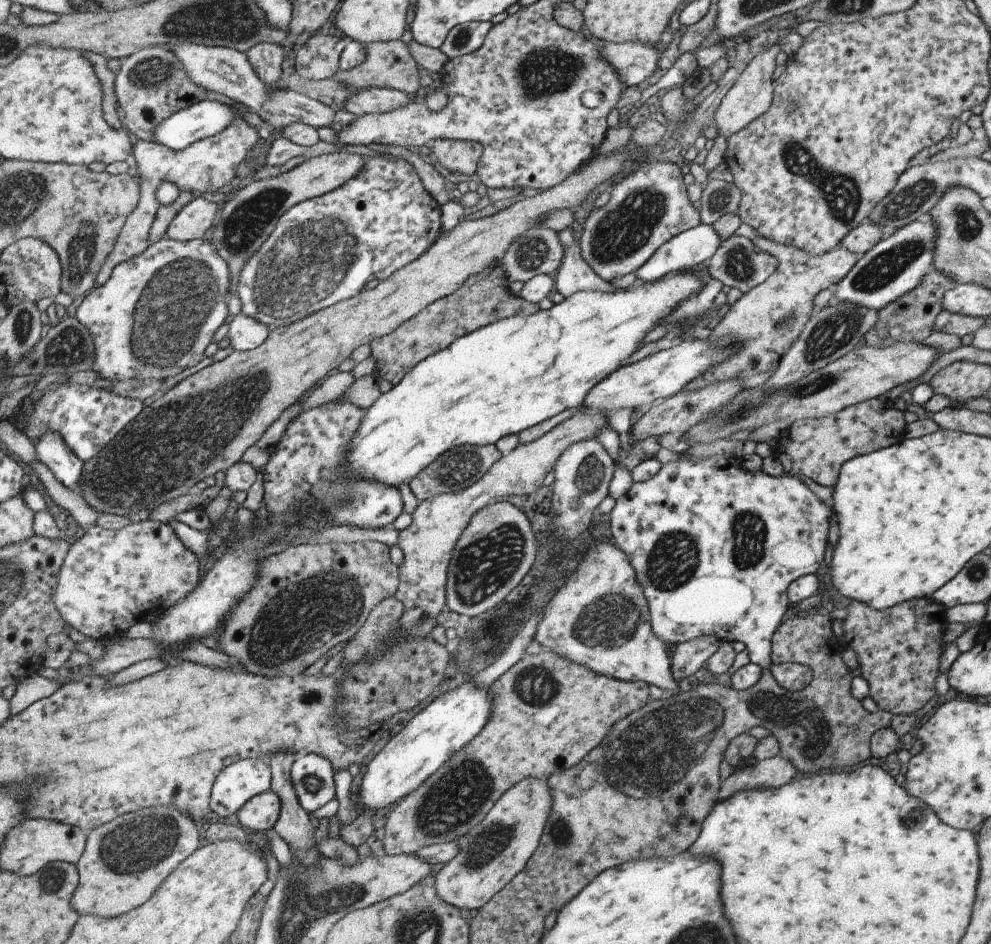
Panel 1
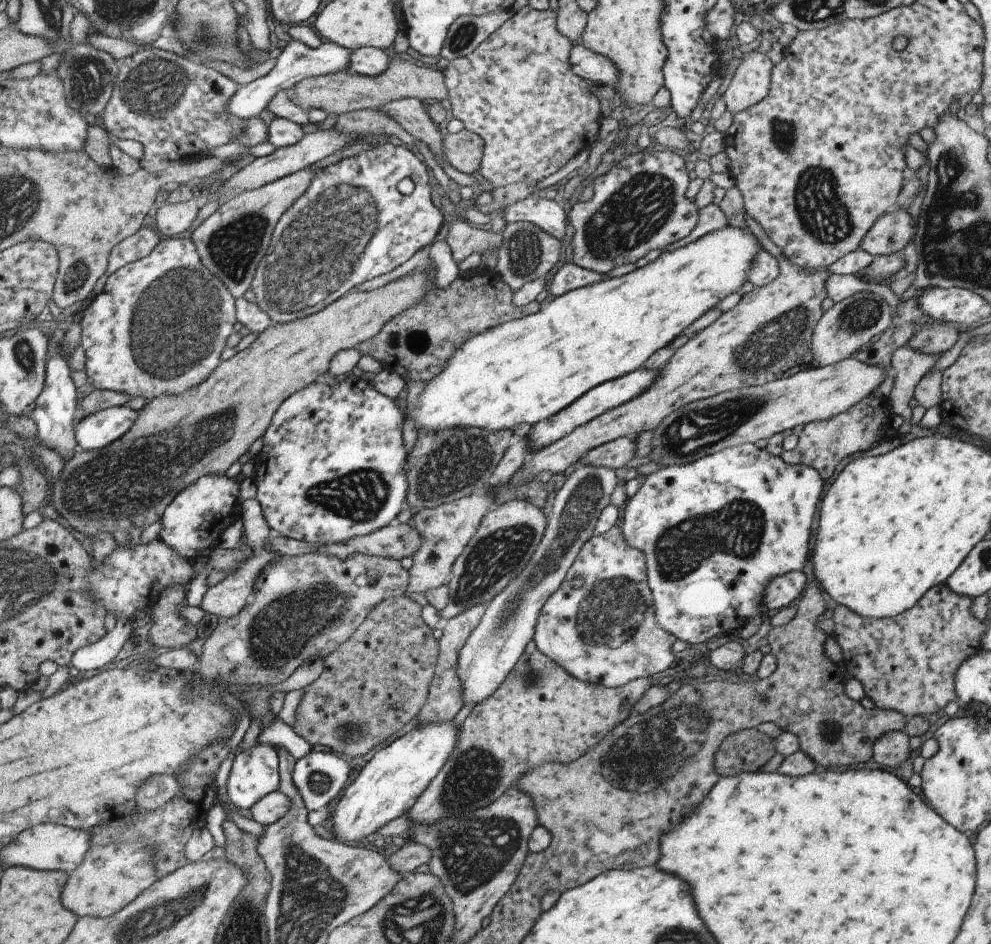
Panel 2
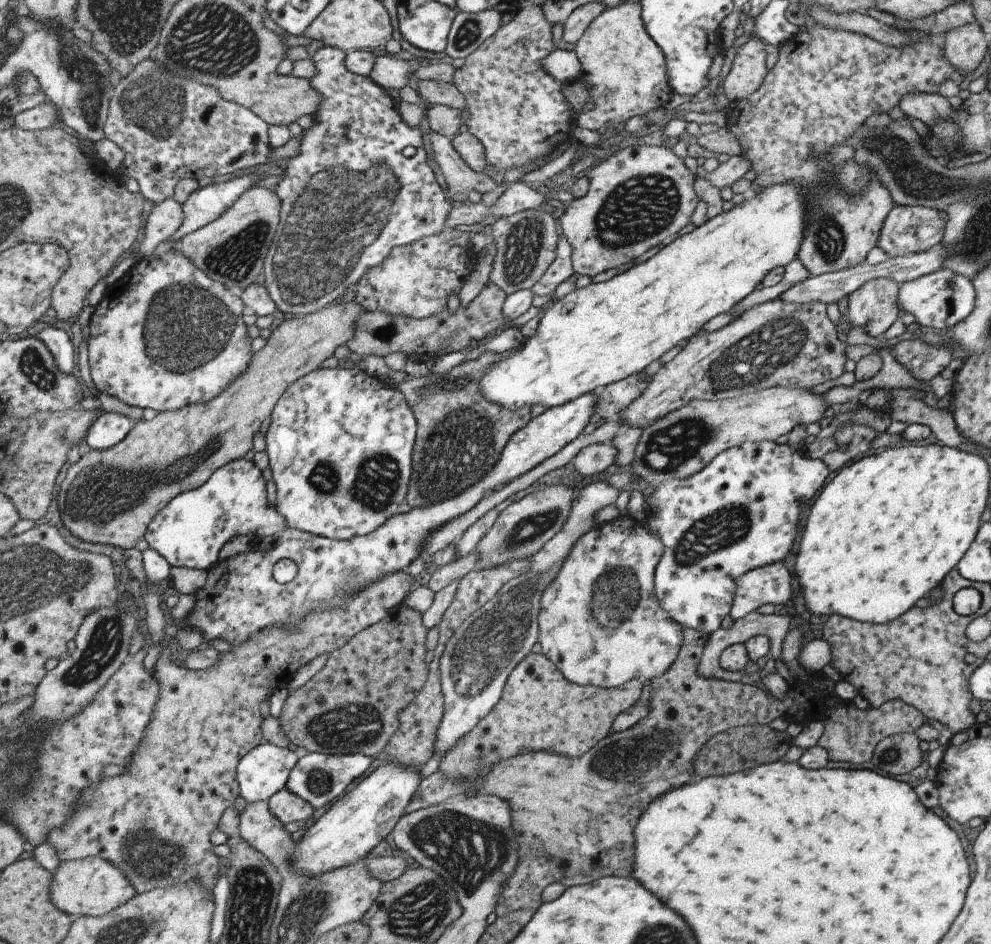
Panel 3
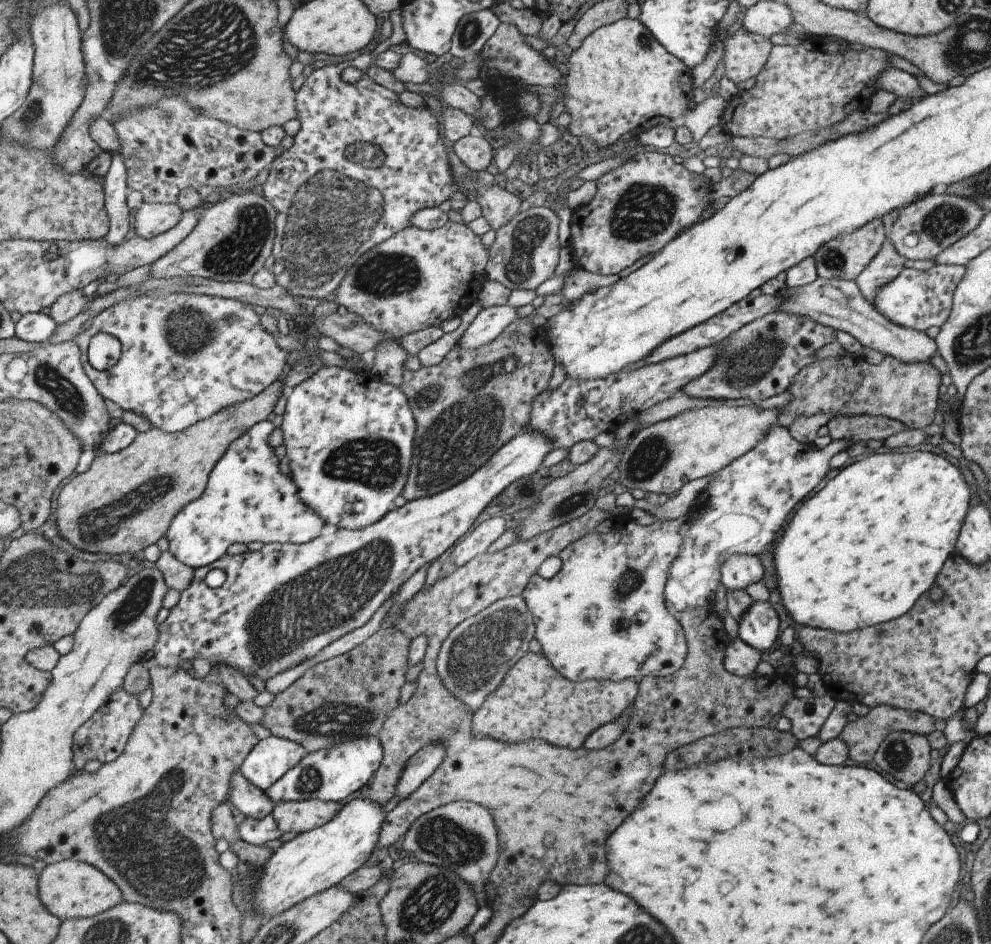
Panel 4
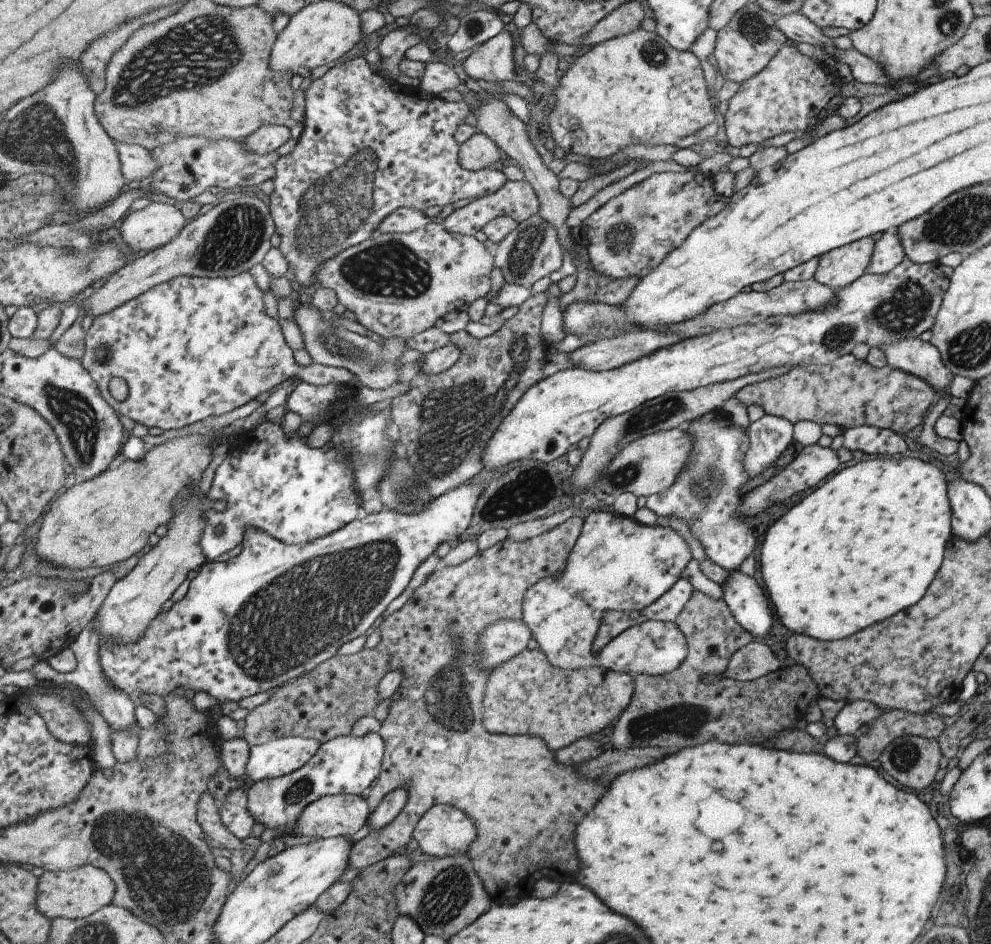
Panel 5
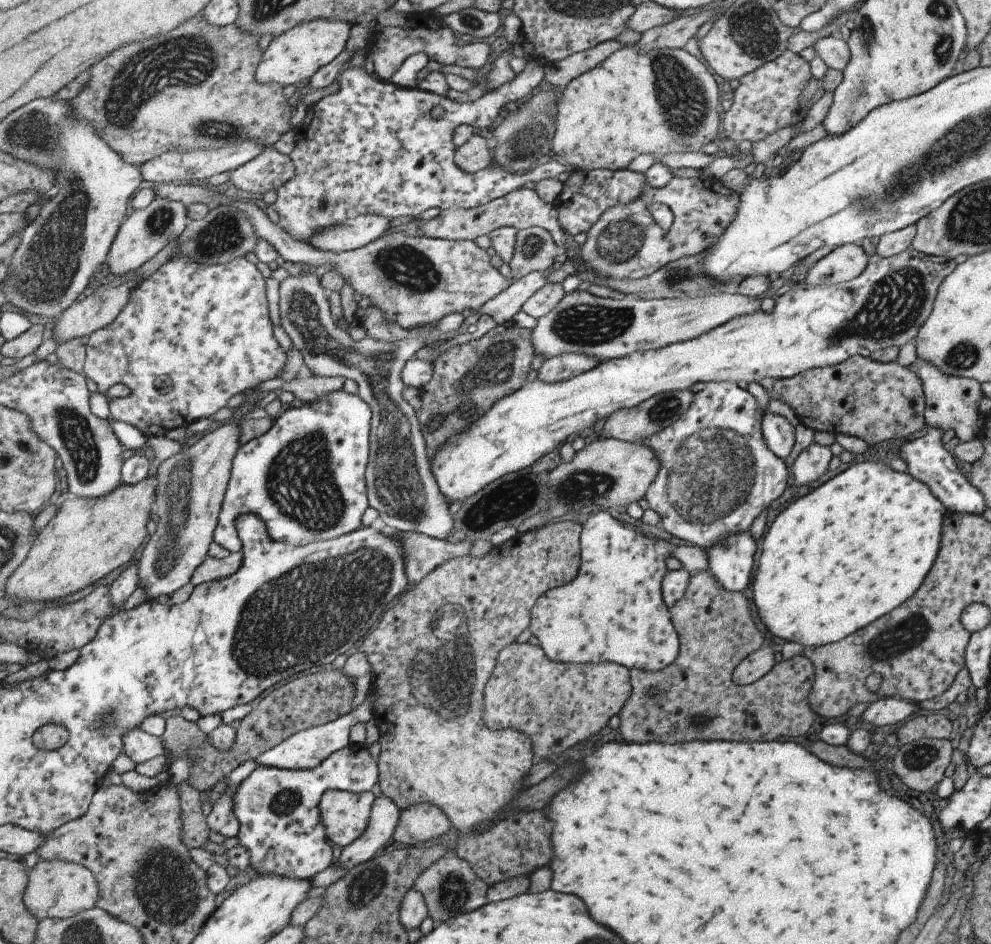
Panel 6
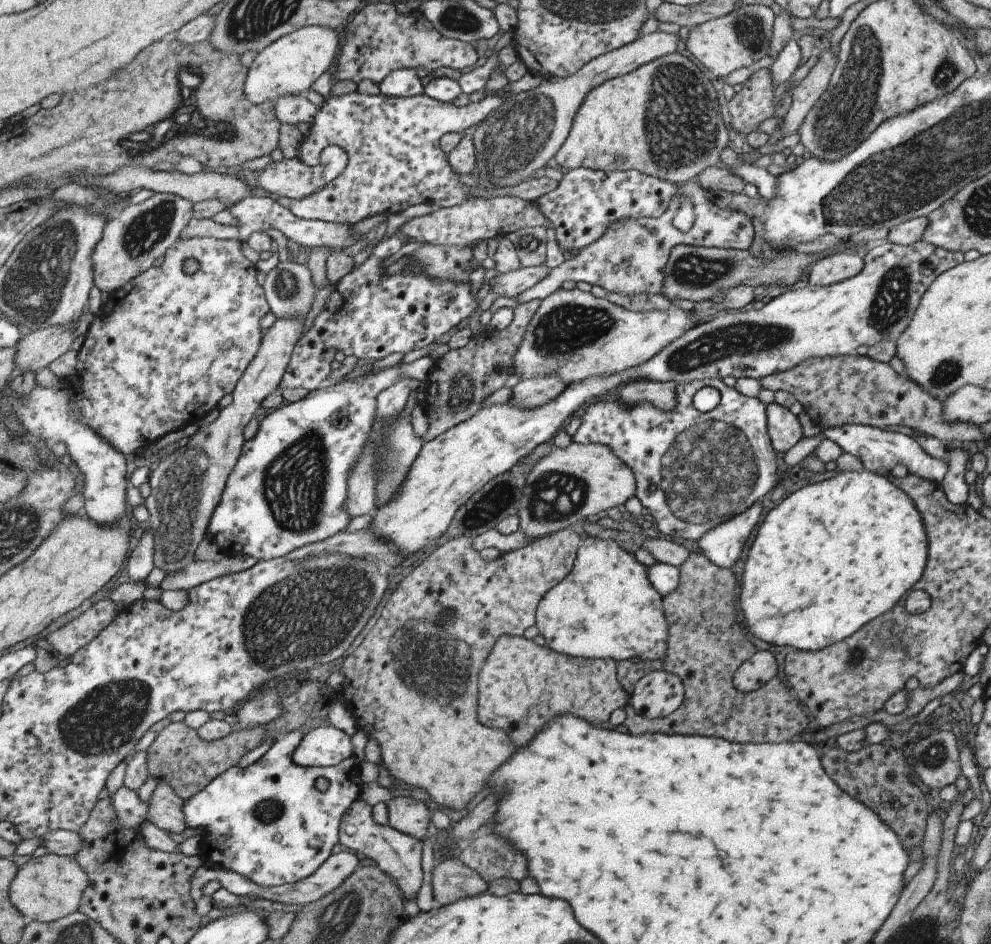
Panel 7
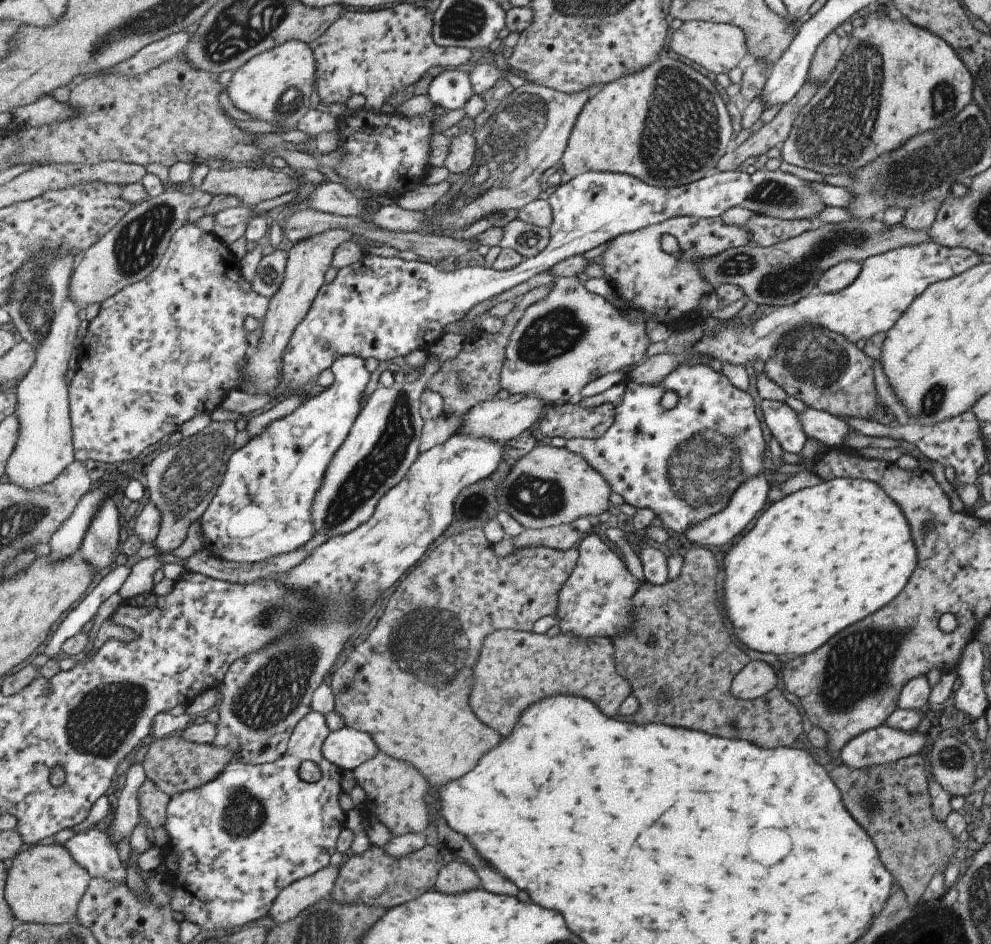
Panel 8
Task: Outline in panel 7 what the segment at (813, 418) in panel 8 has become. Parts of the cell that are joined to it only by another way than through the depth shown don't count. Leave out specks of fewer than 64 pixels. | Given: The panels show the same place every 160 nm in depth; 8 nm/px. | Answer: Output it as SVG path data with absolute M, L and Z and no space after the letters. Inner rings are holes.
M842 424L835 427L823 427L820 432L822 437L834 442L842 452L853 454L861 460L865 471L874 471L875 469L885 469L890 471L895 464L907 465L908 473L918 477L933 481L940 486L942 478L945 476L946 463L944 460L930 458L918 445L915 440L909 436L879 427L870 427L869 425Z

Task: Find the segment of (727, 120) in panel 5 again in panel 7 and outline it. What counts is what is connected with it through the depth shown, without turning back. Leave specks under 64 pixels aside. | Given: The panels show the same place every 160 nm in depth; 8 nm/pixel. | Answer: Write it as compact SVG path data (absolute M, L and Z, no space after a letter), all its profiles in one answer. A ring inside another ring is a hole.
M768 69L751 74L726 104L731 126L742 136L757 130L757 124L773 114L779 93L780 89L771 89Z

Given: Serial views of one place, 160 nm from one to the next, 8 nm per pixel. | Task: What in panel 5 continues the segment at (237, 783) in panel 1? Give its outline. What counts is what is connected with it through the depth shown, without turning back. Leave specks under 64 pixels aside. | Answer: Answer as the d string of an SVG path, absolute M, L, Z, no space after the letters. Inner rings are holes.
M283 737L264 745L250 746L247 775L254 782L285 776L305 766L321 746L322 742L313 737Z

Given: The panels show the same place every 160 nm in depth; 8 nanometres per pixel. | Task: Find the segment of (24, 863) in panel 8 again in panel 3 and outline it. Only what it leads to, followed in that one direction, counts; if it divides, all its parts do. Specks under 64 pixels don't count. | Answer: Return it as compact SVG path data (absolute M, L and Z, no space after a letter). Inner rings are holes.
M87 857L61 861L54 870L50 897L57 908L77 918L85 915L109 915L136 896L137 889L119 866L101 857Z

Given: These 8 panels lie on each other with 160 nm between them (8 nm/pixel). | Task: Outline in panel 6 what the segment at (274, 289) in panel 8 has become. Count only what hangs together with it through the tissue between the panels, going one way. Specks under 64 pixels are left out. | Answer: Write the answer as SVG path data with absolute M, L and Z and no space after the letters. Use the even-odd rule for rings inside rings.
M316 273L292 274L279 282L279 314L281 326L291 338L294 346L301 352L305 365L313 375L343 376L356 382L357 394L370 405L370 456L366 464L366 496L369 505L378 512L378 523L396 531L413 531L423 533L429 538L447 540L451 535L453 521L448 512L448 504L435 484L426 458L426 446L416 414L411 406L403 400L401 393L405 386L399 378L399 371L407 360L413 358L414 352L423 346L425 338L442 332L456 330L463 317L451 313L440 318L428 333L417 337L407 336L394 343L385 343L365 337L357 342L351 340L347 329L338 332L335 316L331 313L328 292Z

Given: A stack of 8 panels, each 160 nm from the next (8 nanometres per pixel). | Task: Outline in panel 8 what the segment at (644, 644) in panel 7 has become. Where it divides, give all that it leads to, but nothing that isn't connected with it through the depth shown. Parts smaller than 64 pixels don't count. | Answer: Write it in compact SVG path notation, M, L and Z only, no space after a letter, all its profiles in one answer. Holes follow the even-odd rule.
M591 531L585 536L576 547L578 554L575 566L567 580L562 584L558 592L558 604L556 605L556 614L558 619L560 633L569 633L579 638L594 639L595 637L609 637L620 635L623 631L630 631L634 623L632 609L630 605L631 595L638 589L641 582L638 582L632 576L624 565L623 560L619 558L607 547L607 544L601 542L599 533Z

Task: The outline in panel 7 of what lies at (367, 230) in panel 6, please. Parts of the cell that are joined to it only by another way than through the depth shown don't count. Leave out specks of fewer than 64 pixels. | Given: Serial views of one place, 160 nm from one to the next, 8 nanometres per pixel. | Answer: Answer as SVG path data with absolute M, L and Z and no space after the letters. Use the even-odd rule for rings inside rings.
M252 196L235 203L232 208L233 216L239 220L241 234L249 241L250 235L254 232L276 228L285 237L290 238L297 244L302 244L307 249L312 246L327 246L330 251L335 249L351 248L355 250L360 243L364 242L364 236L349 236L350 225L322 221L321 219L304 219L298 217L290 208L283 208L277 200L271 196Z

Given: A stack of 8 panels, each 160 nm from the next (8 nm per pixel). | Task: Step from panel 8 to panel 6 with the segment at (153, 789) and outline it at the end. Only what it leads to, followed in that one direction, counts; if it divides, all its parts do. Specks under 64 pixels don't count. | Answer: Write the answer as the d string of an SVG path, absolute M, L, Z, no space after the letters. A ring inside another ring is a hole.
M187 780L178 790L182 800L182 820L185 822L183 840L187 848L201 848L209 838L212 828L208 825L208 810L203 807L203 793L190 786Z

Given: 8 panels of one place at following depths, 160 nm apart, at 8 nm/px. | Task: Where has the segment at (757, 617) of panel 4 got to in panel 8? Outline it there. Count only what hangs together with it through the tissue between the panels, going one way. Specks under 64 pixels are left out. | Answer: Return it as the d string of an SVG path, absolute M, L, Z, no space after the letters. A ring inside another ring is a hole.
M755 475L744 480L735 491L730 494L727 504L720 508L716 513L709 515L706 519L700 520L697 524L692 524L682 534L691 542L707 546L721 546L733 542L741 530L745 530L745 526L759 514L761 508L765 508L767 504L767 490L769 490L769 482L763 475Z

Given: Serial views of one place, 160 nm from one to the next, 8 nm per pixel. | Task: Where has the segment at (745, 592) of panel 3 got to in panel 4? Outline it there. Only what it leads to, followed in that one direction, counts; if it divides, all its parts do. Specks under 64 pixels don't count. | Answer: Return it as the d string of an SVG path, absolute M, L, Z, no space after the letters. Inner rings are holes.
M729 555L719 565L720 580L727 591L745 591L747 584L761 581L766 572L755 555Z

